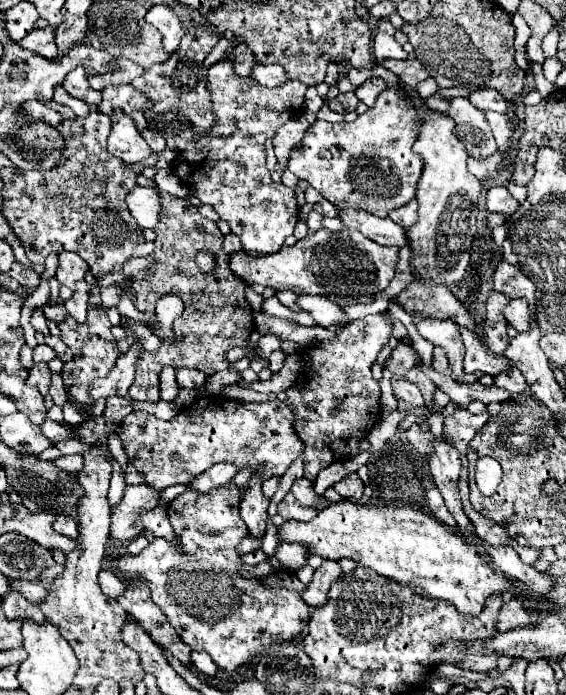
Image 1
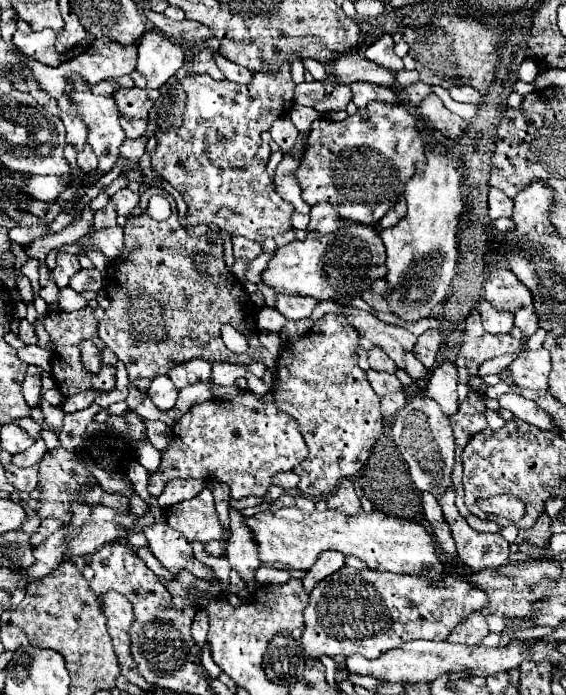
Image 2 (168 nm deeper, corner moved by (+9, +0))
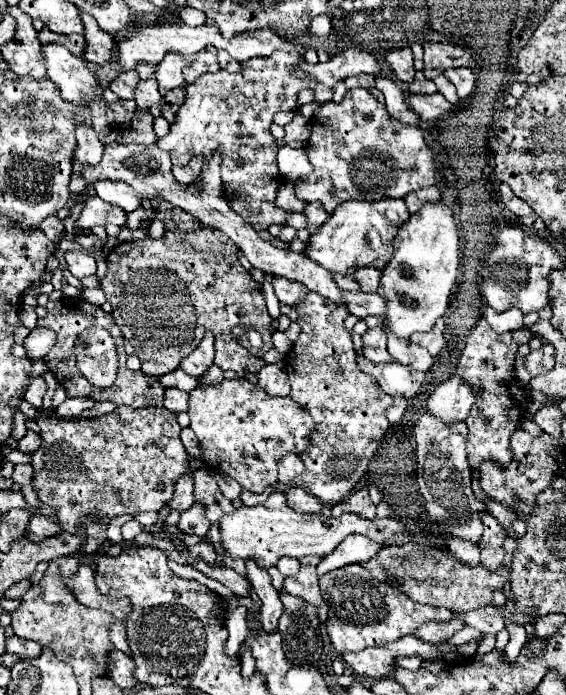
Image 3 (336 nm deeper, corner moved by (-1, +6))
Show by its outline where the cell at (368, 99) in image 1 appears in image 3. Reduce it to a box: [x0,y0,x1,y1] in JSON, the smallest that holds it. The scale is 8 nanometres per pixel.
[376,77,418,125]

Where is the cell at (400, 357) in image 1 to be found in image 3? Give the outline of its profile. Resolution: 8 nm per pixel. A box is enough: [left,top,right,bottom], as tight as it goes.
[362,327,394,365]

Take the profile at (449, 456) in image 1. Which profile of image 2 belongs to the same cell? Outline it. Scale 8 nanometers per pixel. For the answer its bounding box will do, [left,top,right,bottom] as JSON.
[440,491,508,571]

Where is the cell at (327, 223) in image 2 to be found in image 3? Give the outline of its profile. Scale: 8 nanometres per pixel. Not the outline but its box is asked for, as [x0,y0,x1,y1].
[304,203,328,233]

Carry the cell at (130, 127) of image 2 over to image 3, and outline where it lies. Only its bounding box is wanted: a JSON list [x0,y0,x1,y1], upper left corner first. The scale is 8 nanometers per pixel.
[134,77,160,115]

